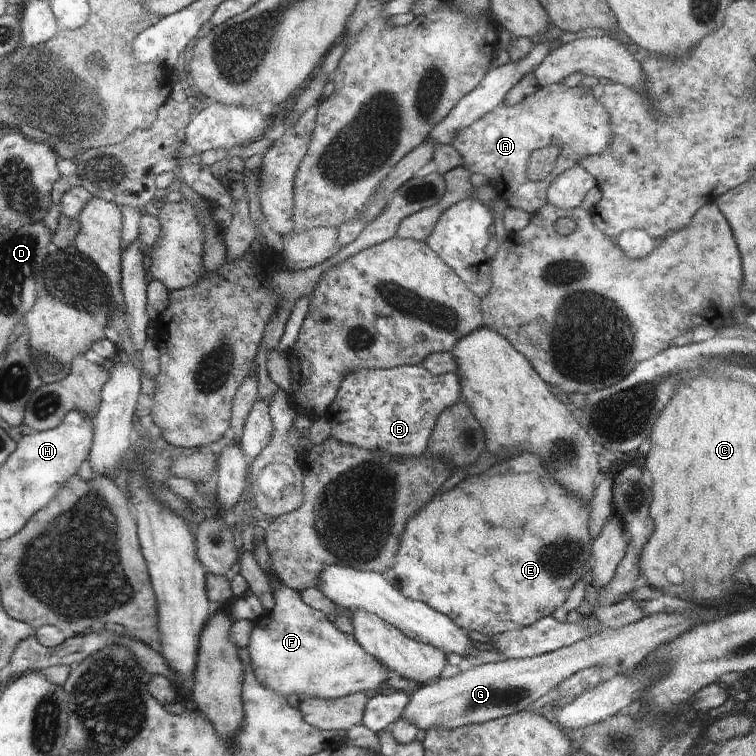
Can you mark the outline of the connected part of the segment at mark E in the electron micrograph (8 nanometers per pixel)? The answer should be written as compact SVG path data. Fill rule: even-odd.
M528 452L518 454L516 458L510 460L502 460L496 466L484 470L478 476L468 476L464 478L458 486L454 486L448 492L438 494L434 500L430 500L422 510L418 510L404 527L404 532L400 536L400 546L395 554L394 572L398 575L400 583L400 592L409 599L428 604L430 608L446 614L454 624L458 624L464 630L476 630L484 636L492 636L492 634L500 634L506 630L514 630L516 626L530 626L533 622L540 618L551 615L556 608L559 608L566 602L568 592L576 582L583 578L589 569L590 544L593 544L590 538L590 530L588 530L588 503L574 498L572 494L568 494L564 490L564 486L560 486L558 482L554 484L552 480L544 480L536 470L530 470L530 462Z

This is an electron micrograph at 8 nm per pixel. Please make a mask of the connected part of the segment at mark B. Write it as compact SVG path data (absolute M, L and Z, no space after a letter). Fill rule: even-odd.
M422 364L389 369L354 369L342 379L336 398L324 415L330 422L331 436L340 442L390 452L392 456L420 456L422 452L427 452L437 416L446 407L462 400L461 396L461 379L457 373L435 375Z

